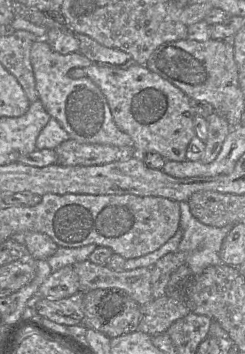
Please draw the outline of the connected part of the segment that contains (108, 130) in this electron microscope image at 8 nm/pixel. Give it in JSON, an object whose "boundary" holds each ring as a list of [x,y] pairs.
{"boundary":[[[39,38],[31,47],[30,62],[39,101],[50,117],[60,123],[70,139],[88,144],[132,146],[131,137],[115,124],[108,102],[99,87],[88,77],[69,77],[68,72],[71,69],[91,65],[92,62],[88,58],[79,52],[59,54],[50,48],[44,38]]]}

